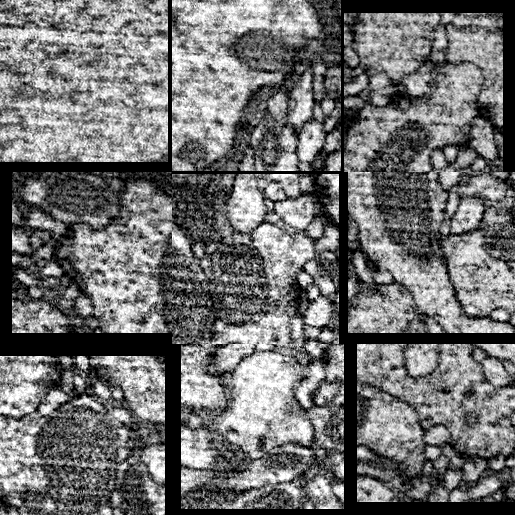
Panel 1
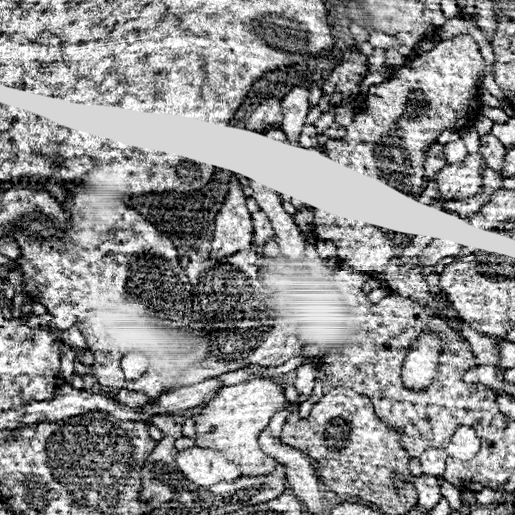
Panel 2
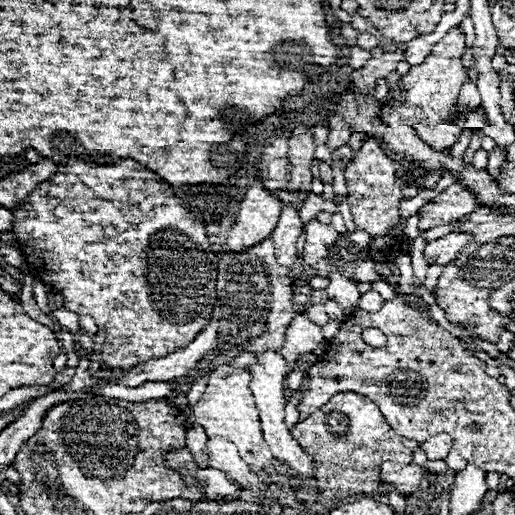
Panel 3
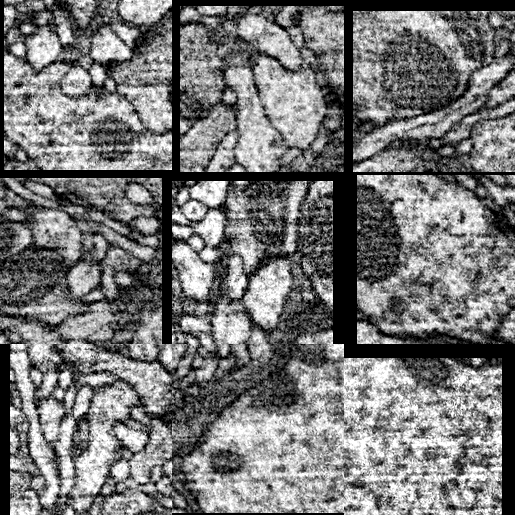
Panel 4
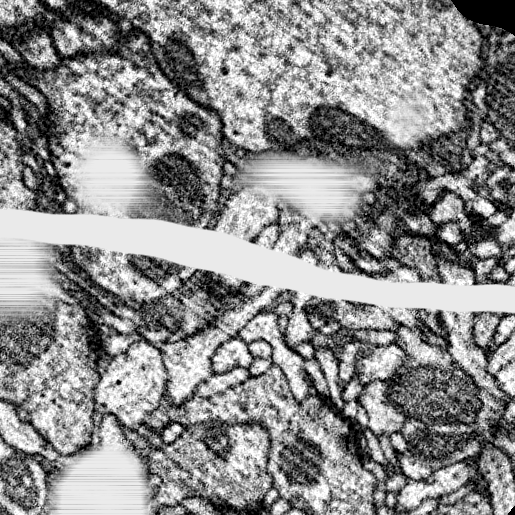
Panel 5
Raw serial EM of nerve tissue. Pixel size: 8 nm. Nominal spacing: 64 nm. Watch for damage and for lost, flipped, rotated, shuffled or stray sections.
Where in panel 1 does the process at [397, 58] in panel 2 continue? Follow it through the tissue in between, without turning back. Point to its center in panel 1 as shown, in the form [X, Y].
[379, 81]

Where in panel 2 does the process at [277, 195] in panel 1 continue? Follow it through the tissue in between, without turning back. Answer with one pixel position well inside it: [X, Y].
[263, 231]

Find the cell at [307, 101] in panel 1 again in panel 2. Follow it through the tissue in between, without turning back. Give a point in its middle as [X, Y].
[296, 106]

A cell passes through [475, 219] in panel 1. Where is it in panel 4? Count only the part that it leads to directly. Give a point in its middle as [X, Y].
[81, 279]

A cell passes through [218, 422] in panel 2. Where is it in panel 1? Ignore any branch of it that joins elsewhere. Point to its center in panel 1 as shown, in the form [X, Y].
[263, 413]

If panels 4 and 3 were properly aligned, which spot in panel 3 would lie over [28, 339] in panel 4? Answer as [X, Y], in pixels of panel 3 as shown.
[494, 201]

